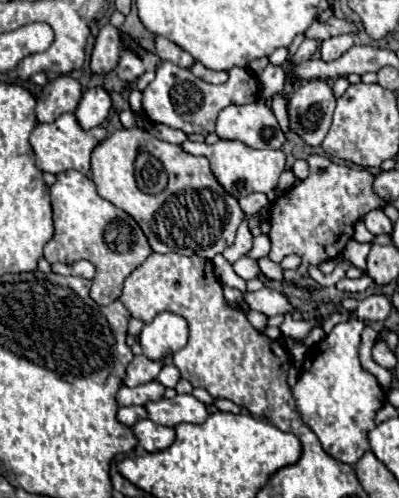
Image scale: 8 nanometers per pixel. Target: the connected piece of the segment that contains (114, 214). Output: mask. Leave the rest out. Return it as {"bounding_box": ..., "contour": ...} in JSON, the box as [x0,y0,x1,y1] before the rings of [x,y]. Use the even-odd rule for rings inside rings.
{"bounding_box":[45,171,153,305],"contour":[[[63,171],[51,185],[51,207],[55,235],[45,245],[49,263],[71,263],[87,259],[95,265],[97,275],[91,283],[91,299],[97,305],[109,305],[119,299],[125,277],[141,265],[153,251],[133,217],[99,197],[95,183],[79,171]]]}

